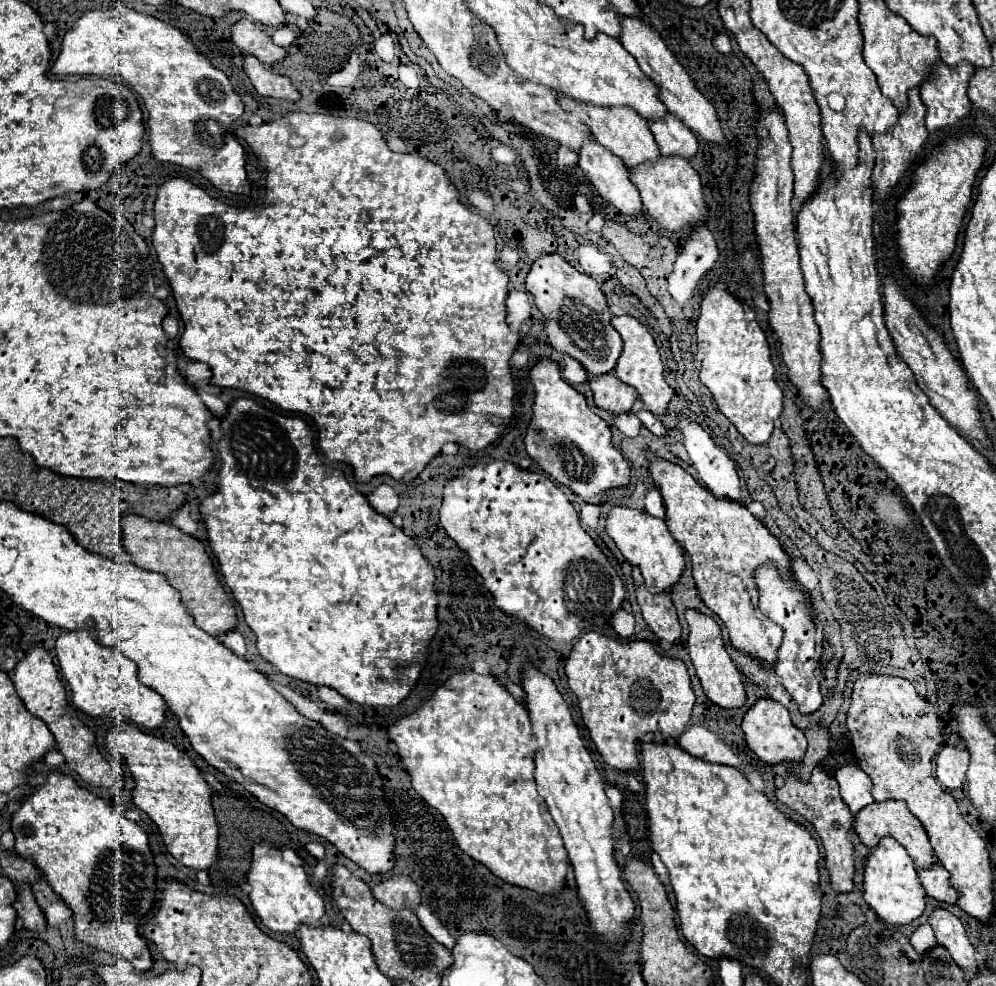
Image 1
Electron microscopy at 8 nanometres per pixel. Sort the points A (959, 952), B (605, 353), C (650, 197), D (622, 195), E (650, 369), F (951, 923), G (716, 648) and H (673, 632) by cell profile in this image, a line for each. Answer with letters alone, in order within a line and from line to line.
A F
B
C
D
E
G
H

